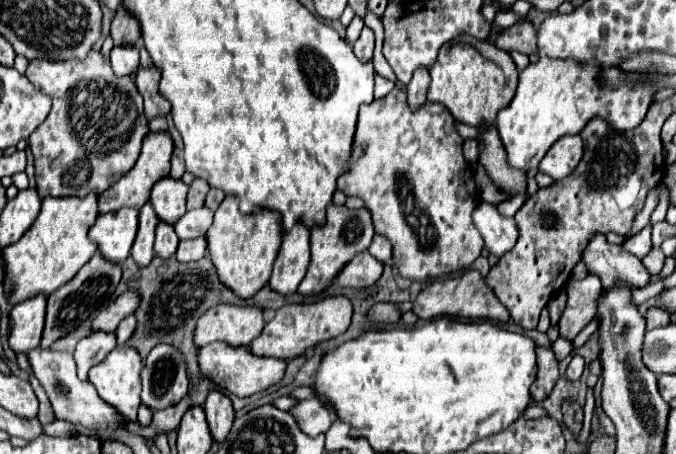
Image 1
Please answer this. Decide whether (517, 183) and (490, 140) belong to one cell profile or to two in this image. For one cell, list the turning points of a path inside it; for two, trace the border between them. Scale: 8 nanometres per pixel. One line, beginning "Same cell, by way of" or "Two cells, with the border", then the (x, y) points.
Same cell, by way of (515, 183)

